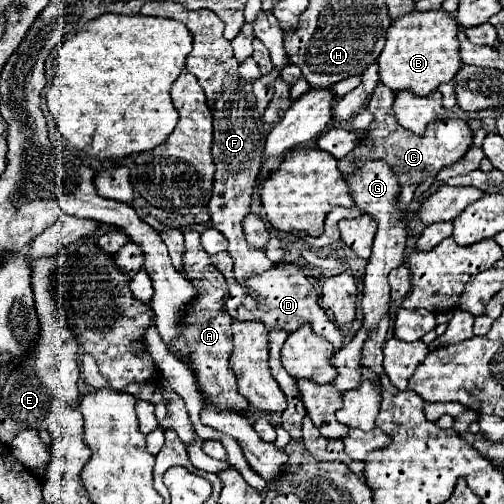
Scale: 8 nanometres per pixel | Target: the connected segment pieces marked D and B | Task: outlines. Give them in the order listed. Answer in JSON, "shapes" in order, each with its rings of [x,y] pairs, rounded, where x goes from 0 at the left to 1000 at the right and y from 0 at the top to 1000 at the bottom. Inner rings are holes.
{"shapes":[[[[448,498],[429,502],[417,514],[421,514],[421,526],[444,546],[444,554],[452,562],[448,617],[456,621],[460,633],[516,637],[528,645],[528,653],[563,653],[571,661],[587,657],[599,641],[615,641],[631,665],[639,665],[655,681],[663,681],[667,696],[679,688],[683,665],[663,649],[663,641],[647,629],[639,609],[631,605],[631,581],[591,526],[579,526],[567,518],[544,522],[544,534],[532,534],[532,542],[500,546],[500,550],[492,550],[488,565],[476,565],[464,550],[464,534],[460,534],[464,518]]],[[[817,22],[790,34],[770,54],[766,89],[750,113],[754,161],[782,185],[813,177],[821,188],[849,188],[869,177],[869,169],[897,161],[897,153],[917,133],[913,121],[913,81],[905,73],[909,46],[905,34],[885,22]]]]}

